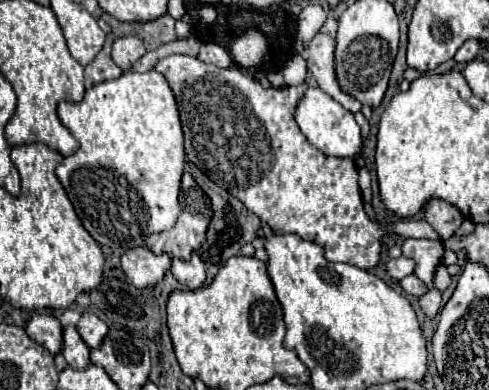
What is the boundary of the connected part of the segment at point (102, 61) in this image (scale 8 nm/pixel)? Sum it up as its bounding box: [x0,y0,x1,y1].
[86,35,122,85]

